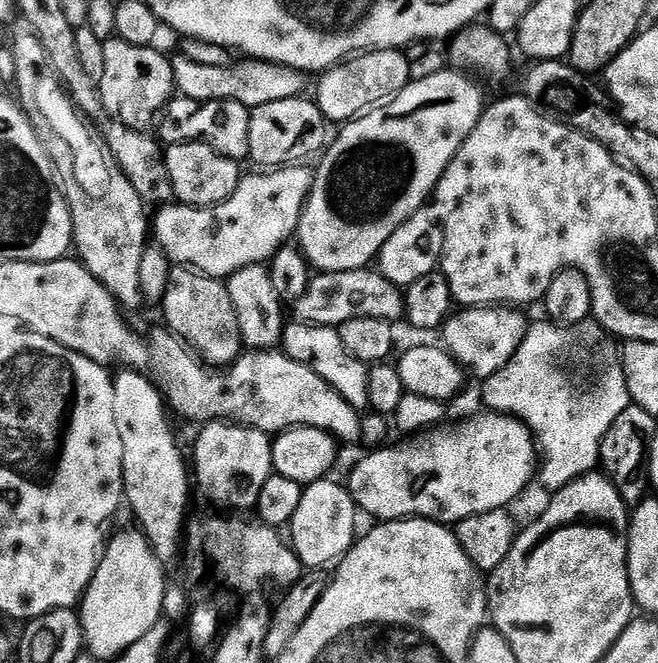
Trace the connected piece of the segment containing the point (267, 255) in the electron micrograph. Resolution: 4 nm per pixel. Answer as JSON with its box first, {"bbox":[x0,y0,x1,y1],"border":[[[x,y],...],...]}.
{"bbox":[154,166,313,278],"border":[[[289,166],[265,171],[264,176],[241,175],[238,190],[226,202],[212,208],[192,208],[188,204],[171,202],[154,216],[154,240],[163,248],[173,265],[183,266],[206,276],[229,278],[251,264],[271,261],[272,257],[295,237],[304,203],[312,189],[313,169],[308,166]]]}

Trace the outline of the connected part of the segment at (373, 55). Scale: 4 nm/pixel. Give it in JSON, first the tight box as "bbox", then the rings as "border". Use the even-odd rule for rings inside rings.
{"bbox":[314,48,411,126],"border":[[[374,48],[323,73],[319,77],[320,85],[316,88],[314,99],[325,121],[343,126],[365,112],[385,108],[394,98],[398,98],[398,94],[402,94],[404,87],[411,81],[410,60],[404,56],[407,55],[398,48]]]}

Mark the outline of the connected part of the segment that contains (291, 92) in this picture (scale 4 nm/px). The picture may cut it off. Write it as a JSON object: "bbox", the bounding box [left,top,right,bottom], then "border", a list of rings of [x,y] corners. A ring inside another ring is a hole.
{"bbox":[171,56,305,109],"border":[[[188,56],[171,57],[172,70],[178,74],[178,95],[182,98],[196,100],[199,104],[214,102],[215,100],[237,100],[242,106],[254,109],[258,106],[266,106],[266,102],[282,102],[282,98],[303,97],[305,73],[297,68],[287,68],[281,64],[272,64],[268,60],[254,60],[251,58],[241,59],[241,64],[232,64],[227,68],[224,64],[199,64]]]}

